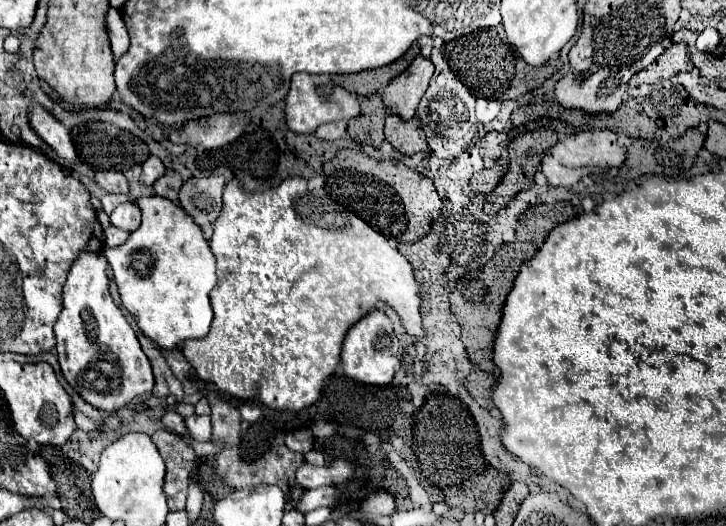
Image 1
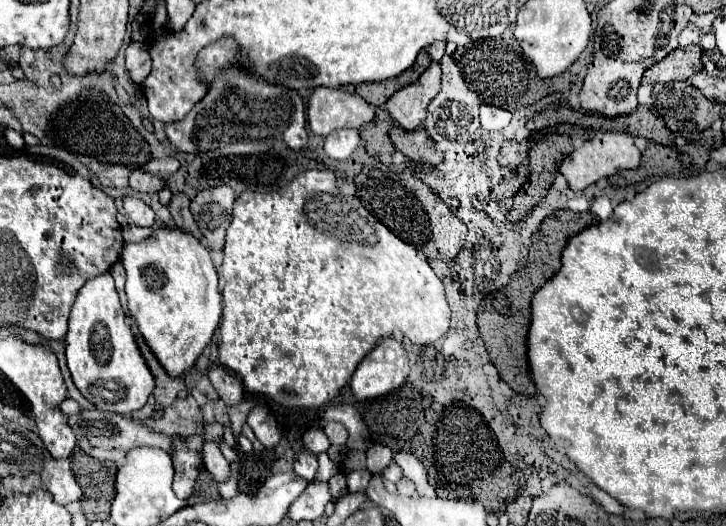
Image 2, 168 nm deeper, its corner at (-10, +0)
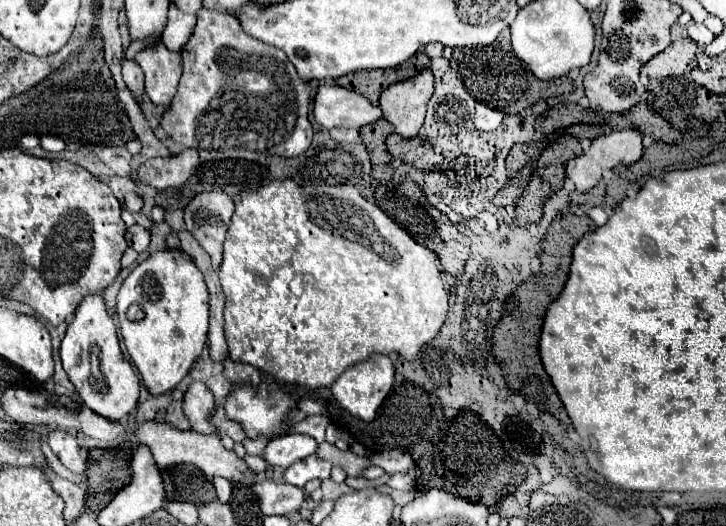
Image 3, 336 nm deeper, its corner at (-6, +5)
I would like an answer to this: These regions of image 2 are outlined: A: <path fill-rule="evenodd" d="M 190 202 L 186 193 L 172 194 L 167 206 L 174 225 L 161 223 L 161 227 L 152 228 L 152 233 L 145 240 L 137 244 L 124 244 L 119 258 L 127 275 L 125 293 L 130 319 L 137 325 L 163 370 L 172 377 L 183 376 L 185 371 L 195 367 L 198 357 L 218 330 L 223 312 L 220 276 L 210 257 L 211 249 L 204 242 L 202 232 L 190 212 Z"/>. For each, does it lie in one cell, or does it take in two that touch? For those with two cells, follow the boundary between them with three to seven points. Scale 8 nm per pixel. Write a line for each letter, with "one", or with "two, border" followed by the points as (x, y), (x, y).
A: two, border (173, 225), (184, 231), (191, 232), (202, 240)

